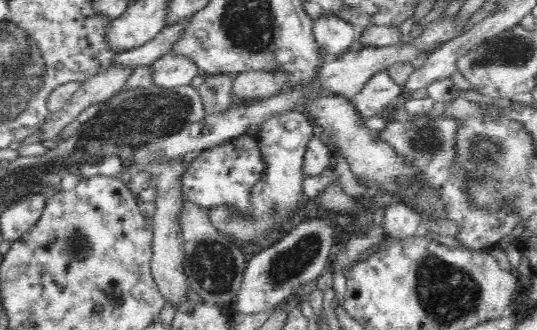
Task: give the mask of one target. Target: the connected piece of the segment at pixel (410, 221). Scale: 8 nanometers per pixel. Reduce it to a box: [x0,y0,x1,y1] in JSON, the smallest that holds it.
[384,202,422,239]

